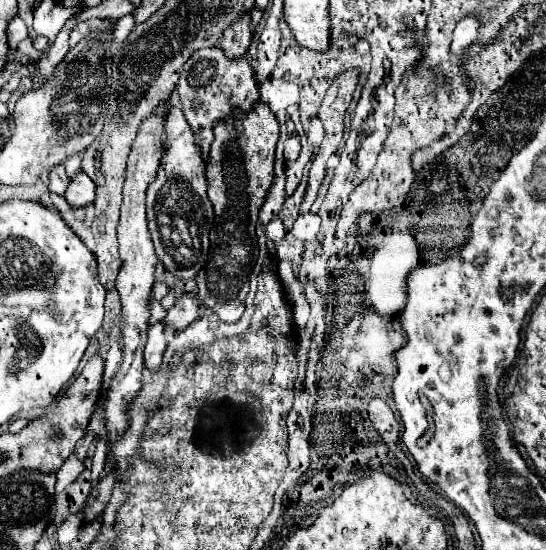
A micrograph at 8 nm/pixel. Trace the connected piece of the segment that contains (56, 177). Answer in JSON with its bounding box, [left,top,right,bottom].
[48,162,70,196]

